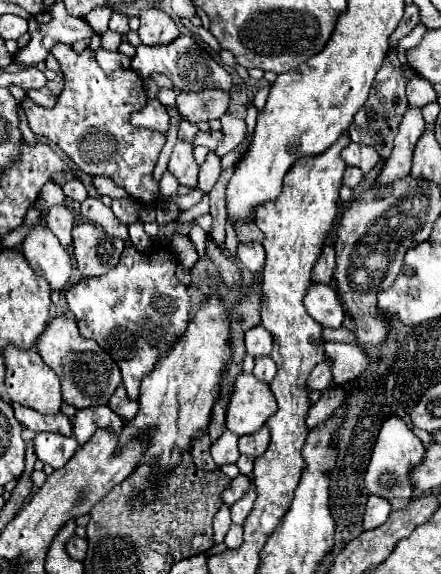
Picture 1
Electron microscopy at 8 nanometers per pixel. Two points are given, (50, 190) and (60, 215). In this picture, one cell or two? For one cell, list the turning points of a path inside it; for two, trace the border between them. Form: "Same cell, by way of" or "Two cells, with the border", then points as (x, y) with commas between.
Two cells, with the border (47, 227), (47, 217), (50, 207), (54, 207), (56, 205), (64, 205), (68, 203)

